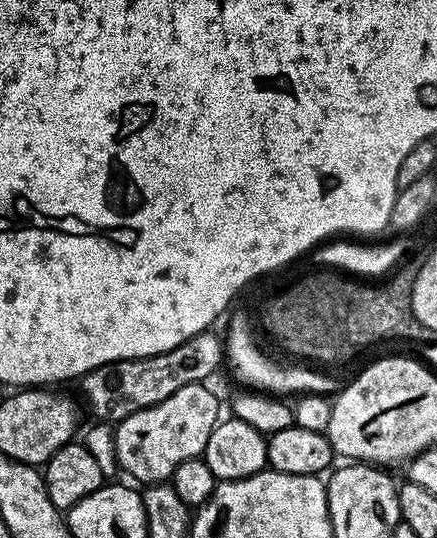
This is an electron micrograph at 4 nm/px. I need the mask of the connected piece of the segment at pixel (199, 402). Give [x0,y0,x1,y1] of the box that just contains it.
[114,383,220,483]

